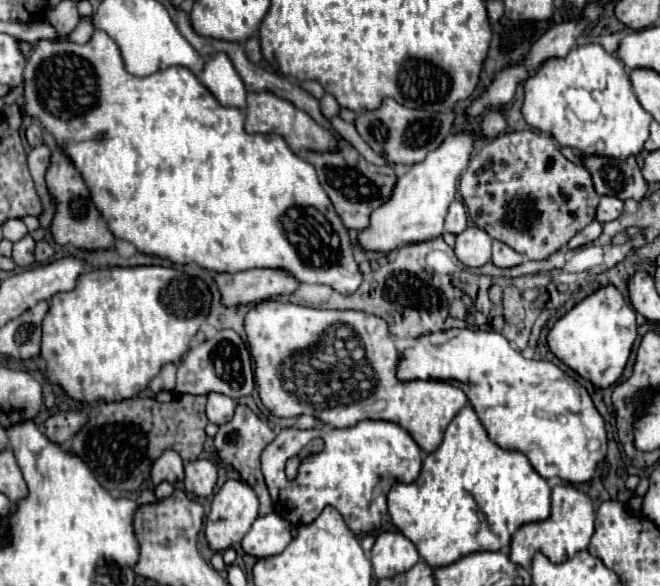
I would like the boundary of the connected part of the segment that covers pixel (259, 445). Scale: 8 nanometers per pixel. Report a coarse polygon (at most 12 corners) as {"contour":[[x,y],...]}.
{"contour":[[247,405],[215,435],[219,459],[273,511],[259,455],[277,437]]}

